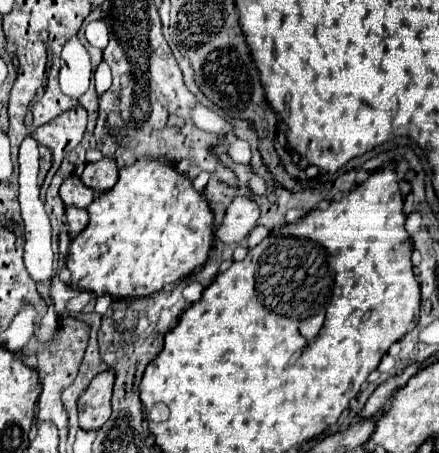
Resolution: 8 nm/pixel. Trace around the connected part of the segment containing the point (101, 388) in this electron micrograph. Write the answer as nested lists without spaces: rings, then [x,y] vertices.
[[[111,370],[101,372],[79,396],[79,426],[83,430],[99,430],[109,420],[113,382],[115,376]]]

